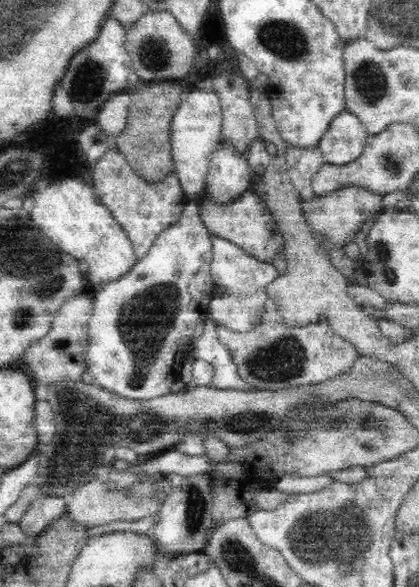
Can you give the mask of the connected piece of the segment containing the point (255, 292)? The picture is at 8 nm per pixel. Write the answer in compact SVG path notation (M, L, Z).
M213 238L213 255L211 272L216 286L231 289L236 295L214 296L209 303L208 313L212 315L218 325L226 324L226 326L232 326L236 330L248 330L253 325L249 321L251 308L254 310L257 306L262 306L262 303L267 299L267 295L262 291L264 285L272 281L279 273L270 262L256 260L243 249L226 240L222 240L222 238Z

